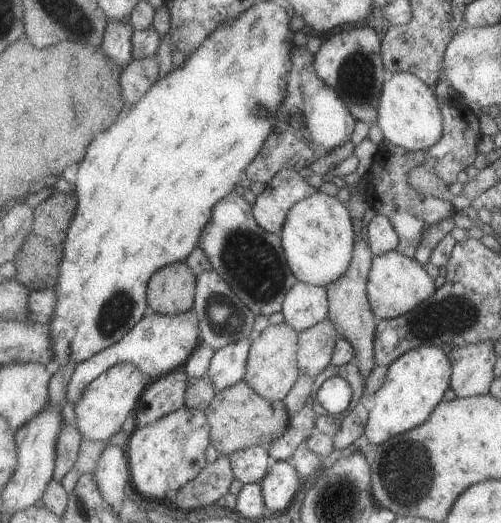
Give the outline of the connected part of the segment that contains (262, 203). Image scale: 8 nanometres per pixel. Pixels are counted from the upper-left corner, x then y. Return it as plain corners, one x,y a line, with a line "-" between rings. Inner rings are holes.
285,169
257,197
255,217
265,229
283,235
291,209
299,201
305,201
319,192
319,189
309,184
308,177
297,170

